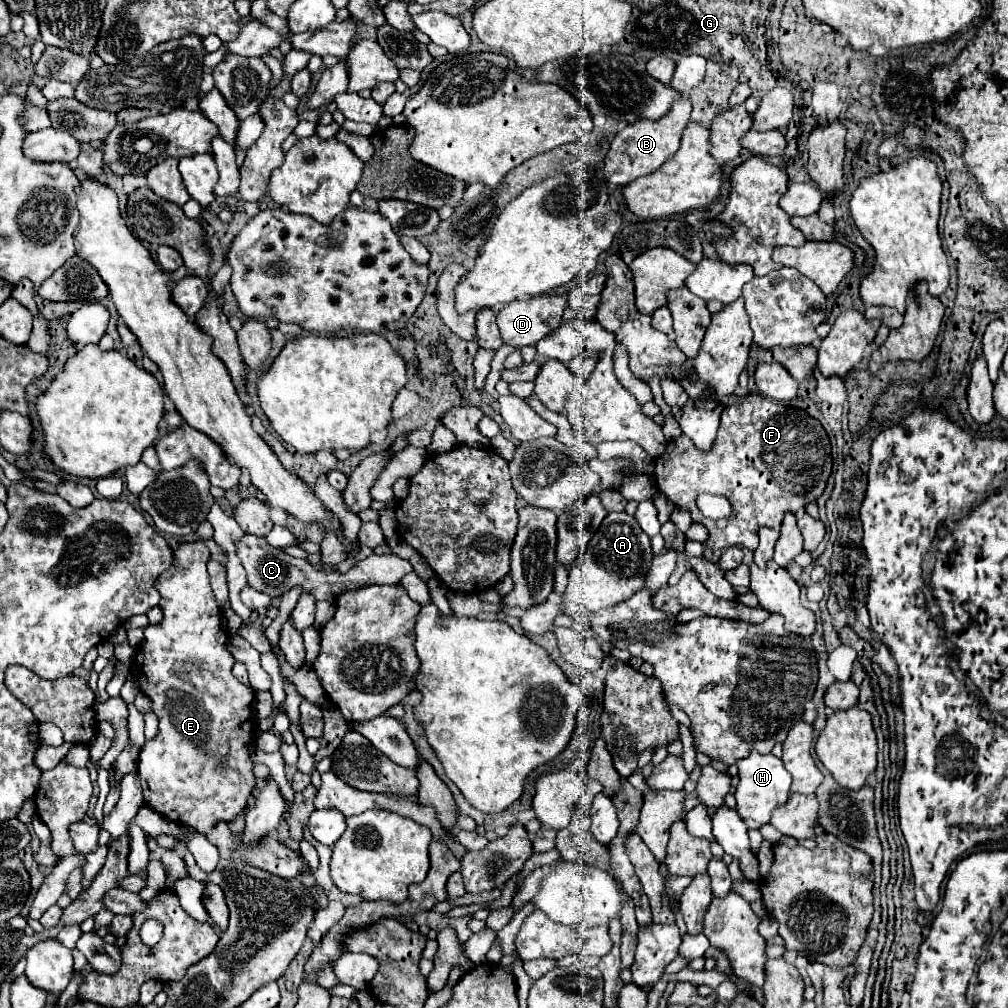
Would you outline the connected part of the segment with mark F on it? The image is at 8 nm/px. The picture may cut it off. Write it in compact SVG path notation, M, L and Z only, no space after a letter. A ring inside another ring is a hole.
M731 395L727 397L725 409L721 413L721 425L717 431L715 445L709 451L697 451L693 441L685 435L677 437L675 441L669 441L665 455L655 459L653 479L661 493L665 493L677 507L689 511L693 521L703 523L709 529L709 539L705 541L709 549L727 549L737 545L755 551L759 543L759 529L761 527L779 529L785 511L793 511L793 515L803 513L805 505L817 501L823 495L831 469L833 469L831 443L823 425L817 419L809 417L801 409L795 409L787 403L777 403L773 399L765 399L761 395L747 395L747 397ZM701 493L727 497L733 507L731 517L719 521L703 517L703 513L695 505L695 499Z

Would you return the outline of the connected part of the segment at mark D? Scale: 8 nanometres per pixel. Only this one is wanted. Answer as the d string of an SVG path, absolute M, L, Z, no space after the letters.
M537 295L537 297L513 301L507 307L503 307L497 315L497 325L505 343L515 347L535 345L539 339L543 339L553 329L557 329L557 325L561 325L561 317L565 309L567 309L567 295Z

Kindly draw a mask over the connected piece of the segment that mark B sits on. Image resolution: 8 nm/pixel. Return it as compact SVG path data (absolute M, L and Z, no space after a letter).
M683 97L681 101L677 101L671 107L671 111L663 119L659 119L659 121L639 119L637 123L627 125L623 131L619 131L615 135L615 139L611 141L609 153L605 157L605 169L603 169L605 181L617 183L617 185L627 185L633 179L649 175L657 167L661 167L661 163L665 163L667 159L671 159L677 153L677 147L681 145L681 131L687 127L689 115L691 115L691 101L687 97Z

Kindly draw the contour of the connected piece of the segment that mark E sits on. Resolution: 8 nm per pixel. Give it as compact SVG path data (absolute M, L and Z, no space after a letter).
M201 541L181 543L173 557L173 565L155 581L155 589L161 595L159 607L163 609L163 621L145 629L145 641L137 649L131 665L131 673L141 691L151 699L151 711L159 717L157 735L141 747L137 773L147 807L175 823L209 833L219 821L233 821L247 807L247 799L257 785L251 761L251 747L257 737L251 707L255 693L231 675L235 657L227 649L229 635L223 629L223 613L213 597L205 569L209 561L207 545Z

